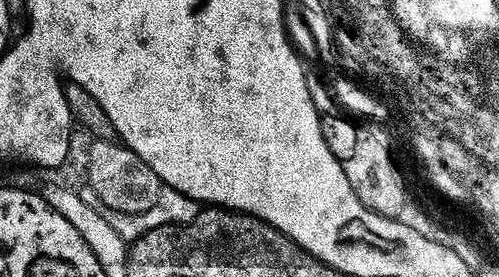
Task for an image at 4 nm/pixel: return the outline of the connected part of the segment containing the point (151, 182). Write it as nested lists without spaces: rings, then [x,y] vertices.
[[[93,140],[89,148],[89,184],[103,206],[119,210],[119,214],[147,214],[159,202],[163,185],[161,179],[129,148],[112,140]]]

